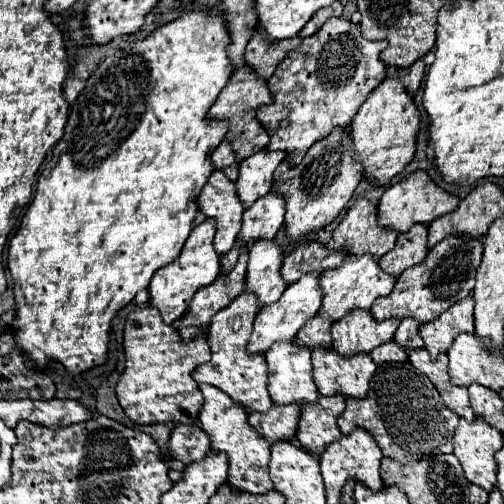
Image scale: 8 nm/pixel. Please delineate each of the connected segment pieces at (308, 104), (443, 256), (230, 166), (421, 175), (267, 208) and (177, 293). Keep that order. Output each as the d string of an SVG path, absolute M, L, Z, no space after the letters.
M333 17L315 35L303 39L297 49L289 51L267 81L273 103L257 109L257 119L271 135L267 151L283 149L289 163L297 165L307 149L327 137L331 129L351 125L371 89L387 75L379 59L385 47L385 41L367 41L359 25Z
M447 237L439 245L435 245L425 261L421 265L415 265L413 269L405 269L403 275L397 279L393 291L387 297L379 297L375 305L371 307L371 315L377 321L385 319L405 319L411 317L415 321L429 323L435 321L443 311L447 311L451 305L465 299L475 285L475 271L481 263L483 255L483 241L471 239L471 237Z
M223 141L223 143L213 151L211 163L213 163L215 169L223 171L223 173L229 177L229 181L235 181L235 179L237 179L237 165L239 165L239 163L237 163L235 153L233 153L233 149L231 149L231 145L229 145L227 141Z
M417 171L417 173L411 173L403 183L397 183L383 193L379 207L377 207L377 211L379 211L377 217L379 217L379 225L403 235L417 223L429 225L437 217L443 217L443 215L455 211L457 205L459 205L459 199L455 195L449 195L447 191L437 187L425 171Z
M267 193L265 197L257 199L245 213L243 213L243 227L241 237L243 243L253 243L259 239L273 239L283 225L285 215L285 199Z
M205 219L201 225L197 225L191 231L189 239L185 241L185 245L181 249L181 255L175 261L171 261L169 265L161 267L153 275L151 285L149 285L149 303L159 309L163 323L167 323L167 325L175 323L187 311L193 295L201 287L207 287L217 279L221 269L219 269L219 255L213 249L213 237L215 237L215 221Z

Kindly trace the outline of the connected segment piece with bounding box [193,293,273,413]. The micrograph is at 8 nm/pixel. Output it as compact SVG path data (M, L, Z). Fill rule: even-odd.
M241 293L227 309L215 313L211 325L207 329L207 341L211 347L211 361L203 363L195 369L193 379L197 383L209 383L223 393L227 393L233 401L237 401L247 413L259 411L267 413L271 409L271 399L267 393L267 363L263 355L249 355L245 345L249 341L253 321L257 311L257 299L251 293Z

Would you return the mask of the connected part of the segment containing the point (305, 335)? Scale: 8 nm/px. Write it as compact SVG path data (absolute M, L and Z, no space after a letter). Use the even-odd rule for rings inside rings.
M315 315L313 319L307 321L307 325L299 331L297 341L301 341L301 345L307 345L307 349L317 349L319 345L323 345L323 349L331 347L331 321L327 321L323 315Z

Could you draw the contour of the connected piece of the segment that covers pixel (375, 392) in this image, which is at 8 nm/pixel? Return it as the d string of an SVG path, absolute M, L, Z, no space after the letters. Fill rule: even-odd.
M385 363L379 365L373 379L369 395L363 401L347 399L347 407L337 419L343 435L353 433L357 427L369 431L383 457L395 459L399 463L421 461L423 457L453 453L453 433L457 429L459 417L443 403L433 383L419 373L411 363Z

